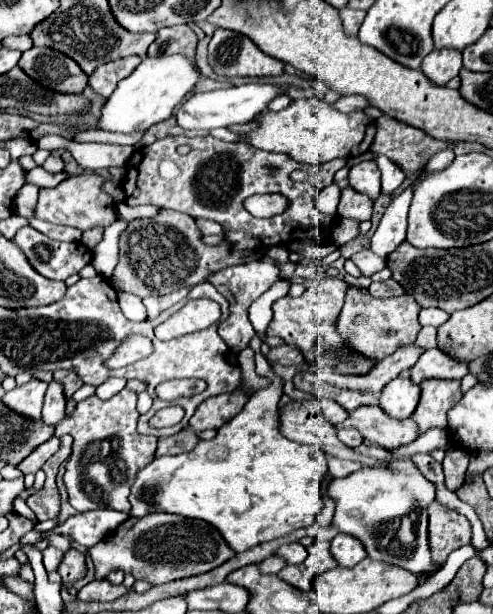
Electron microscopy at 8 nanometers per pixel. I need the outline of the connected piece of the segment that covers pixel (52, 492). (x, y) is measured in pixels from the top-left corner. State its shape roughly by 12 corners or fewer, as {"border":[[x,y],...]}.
{"border":[[72,438],[44,464],[44,486],[26,500],[39,522],[60,514],[58,466],[70,456]]}

